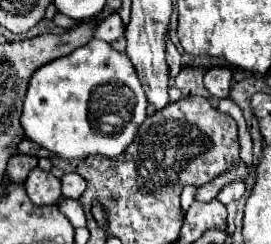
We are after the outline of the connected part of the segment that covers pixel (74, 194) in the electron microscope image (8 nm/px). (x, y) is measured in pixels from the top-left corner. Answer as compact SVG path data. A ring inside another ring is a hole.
M70 172L70 174L64 174L64 176L62 176L62 196L64 196L64 198L74 198L74 200L78 200L84 190L86 190L86 182L82 180L80 174Z

